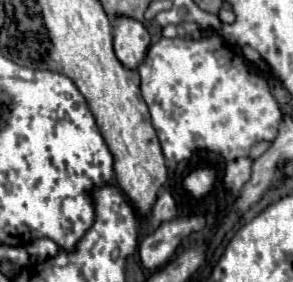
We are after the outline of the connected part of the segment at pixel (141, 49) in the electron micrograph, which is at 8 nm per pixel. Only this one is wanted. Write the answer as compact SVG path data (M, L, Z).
M127 17L113 19L113 45L117 59L127 69L137 69L149 49L149 33L143 23Z

